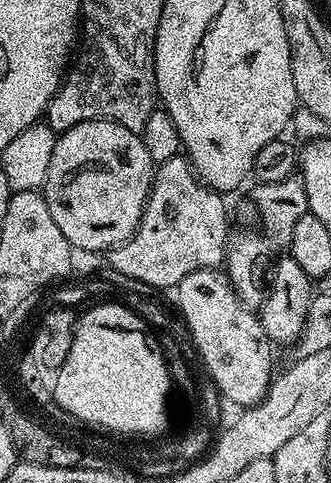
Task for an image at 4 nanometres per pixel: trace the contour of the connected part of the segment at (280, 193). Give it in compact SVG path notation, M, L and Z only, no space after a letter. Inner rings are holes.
M298 177L273 183L256 183L253 188L252 203L260 214L260 231L240 231L237 235L235 232L229 238L228 254L224 257L223 266L226 268L228 282L236 290L236 296L247 307L259 309L264 306L266 284L269 282L274 260L287 248L290 233L294 233L294 221L309 214L309 210L306 189Z

